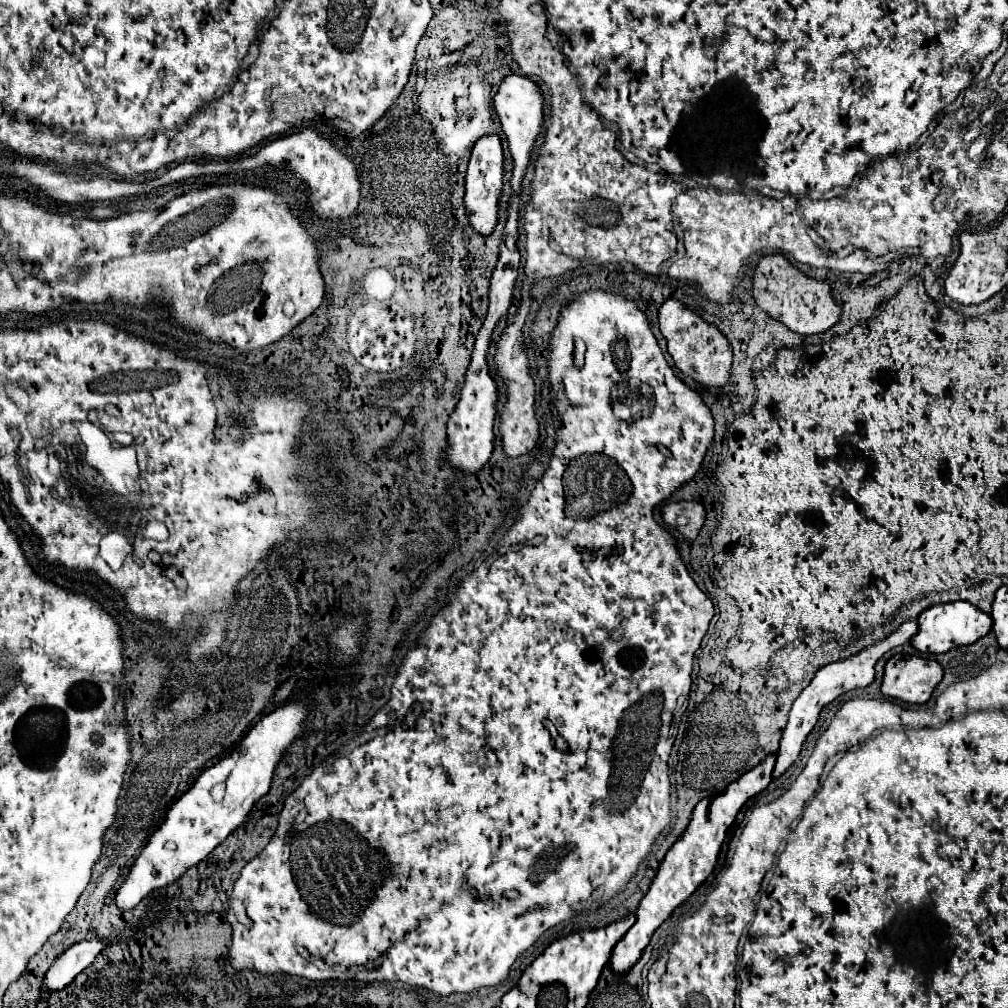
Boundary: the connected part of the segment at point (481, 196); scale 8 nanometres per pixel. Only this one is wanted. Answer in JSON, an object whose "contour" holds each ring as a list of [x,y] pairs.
{"contour":[[[496,134],[482,136],[472,148],[472,156],[466,170],[466,194],[464,194],[468,222],[482,236],[492,234],[498,222],[498,200],[502,192],[502,164],[504,164],[504,154],[502,154],[500,138]]]}

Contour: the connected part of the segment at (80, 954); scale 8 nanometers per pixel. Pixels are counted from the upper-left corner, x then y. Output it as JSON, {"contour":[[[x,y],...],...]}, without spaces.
{"contour":[[[82,940],[72,944],[62,956],[54,960],[50,970],[46,972],[40,988],[40,1000],[46,1000],[52,992],[66,988],[84,968],[94,962],[102,948],[106,948],[104,940]]]}

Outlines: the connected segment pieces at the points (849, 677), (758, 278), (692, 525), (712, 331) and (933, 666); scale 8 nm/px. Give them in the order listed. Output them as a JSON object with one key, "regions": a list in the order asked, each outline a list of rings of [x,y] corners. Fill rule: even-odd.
{"regions":[[[[914,620],[904,622],[896,632],[892,632],[892,634],[890,634],[888,638],[884,638],[882,642],[876,642],[874,646],[864,648],[862,652],[850,656],[848,660],[840,660],[840,662],[828,664],[828,666],[822,666],[822,668],[816,672],[816,676],[812,678],[812,682],[800,692],[800,696],[798,696],[798,698],[794,700],[794,704],[792,704],[792,710],[790,710],[790,716],[788,716],[788,724],[786,724],[786,728],[784,728],[784,732],[782,732],[782,740],[780,740],[778,756],[776,756],[776,766],[774,766],[774,772],[772,772],[774,778],[780,778],[780,776],[792,766],[792,762],[798,758],[804,738],[810,734],[810,730],[812,730],[812,728],[816,726],[816,722],[818,722],[820,710],[822,710],[826,704],[830,704],[834,698],[838,698],[840,694],[844,694],[844,692],[848,692],[848,690],[854,690],[854,688],[864,688],[864,686],[872,684],[874,674],[876,674],[874,666],[876,666],[876,662],[882,658],[882,654],[886,654],[888,650],[900,646],[900,644],[906,644],[906,642],[916,634],[916,630],[918,630],[918,624],[916,624]]],[[[768,254],[758,260],[754,268],[752,296],[760,310],[768,312],[768,316],[780,320],[792,332],[798,332],[802,336],[820,334],[834,326],[840,318],[840,306],[836,306],[828,282],[814,280],[798,272],[798,268],[794,268],[782,254]]],[[[696,501],[671,502],[661,512],[664,522],[684,534],[686,540],[694,540],[706,522],[704,506]]],[[[668,298],[662,306],[660,306],[660,332],[664,334],[664,338],[668,340],[668,352],[676,364],[676,368],[694,378],[696,382],[704,384],[704,386],[712,386],[712,388],[722,388],[724,384],[730,382],[730,368],[732,368],[732,348],[726,336],[722,336],[722,332],[718,328],[714,328],[712,324],[704,322],[702,318],[698,318],[698,314],[694,314],[692,310],[688,310],[682,302]]],[[[894,656],[884,670],[882,694],[906,704],[926,704],[942,680],[942,666],[936,660],[918,656]]]]}

